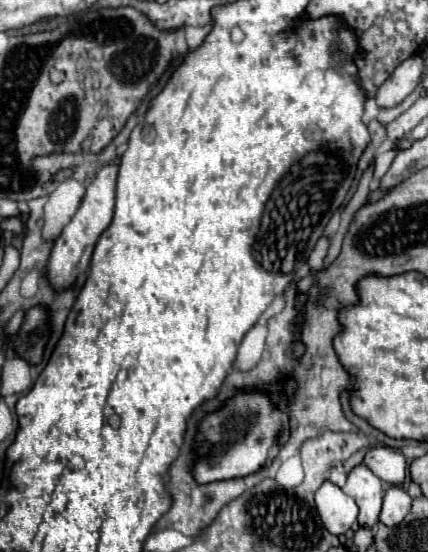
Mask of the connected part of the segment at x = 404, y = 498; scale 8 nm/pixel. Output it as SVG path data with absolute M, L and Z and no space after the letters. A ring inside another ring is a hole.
M390 486L384 494L380 520L388 526L400 524L400 520L404 520L404 516L410 512L410 504L412 504L412 498L408 496L408 492L404 492L404 488Z

